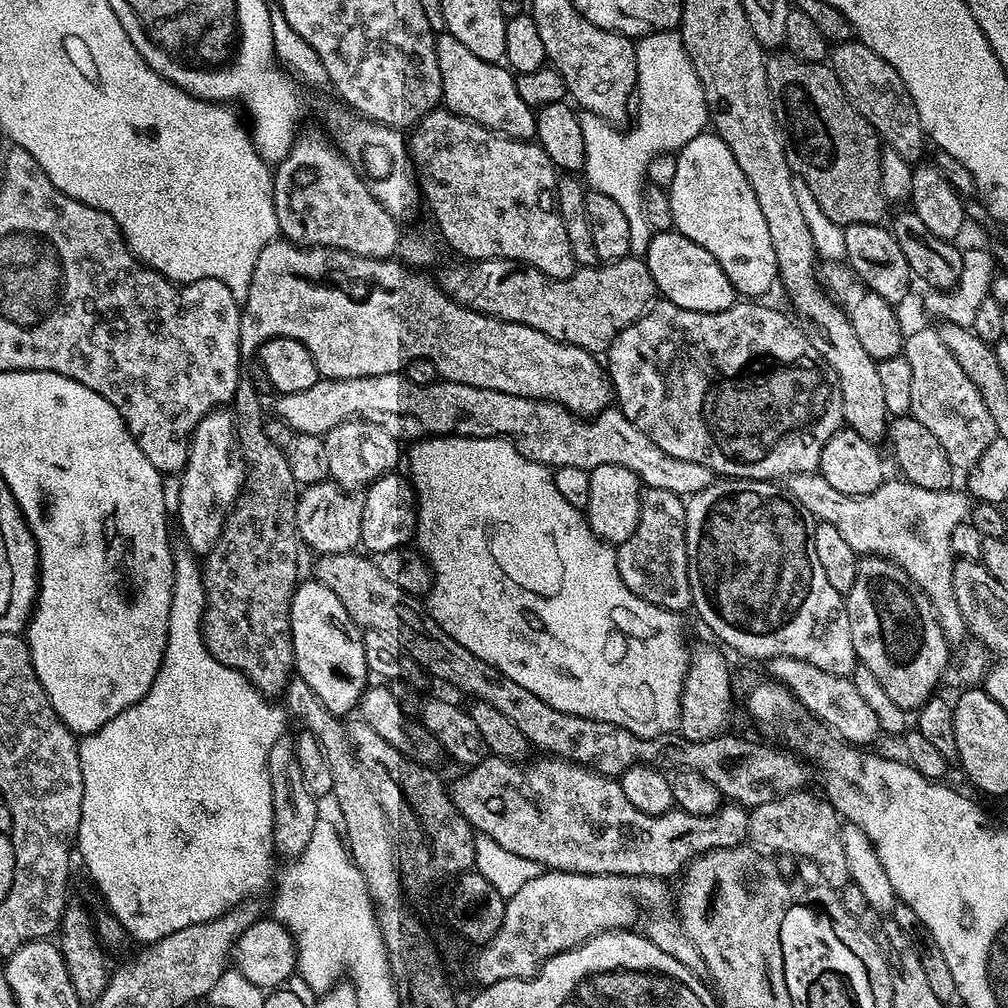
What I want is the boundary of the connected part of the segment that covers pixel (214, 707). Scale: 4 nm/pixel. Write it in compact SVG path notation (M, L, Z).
M180 550L174 556L176 565L174 566L174 588L172 597L170 598L170 612L168 618L168 633L165 636L164 657L160 662L160 669L154 678L148 692L134 706L130 706L126 710L122 710L122 714L118 714L114 718L110 718L110 722L106 722L106 726L102 726L97 732L92 732L88 736L83 737L79 741L80 749L80 770L82 772L82 812L80 821L78 822L78 830L76 831L75 847L78 849L78 856L84 859L84 864L88 867L88 872L92 875L94 883L100 887L100 892L104 895L104 900L108 903L107 911L116 917L121 929L125 933L128 932L136 940L141 940L141 945L147 946L155 944L157 940L166 938L166 934L174 934L174 930L186 930L186 926L194 926L195 924L205 924L208 920L218 918L234 904L239 904L241 900L251 897L252 892L256 892L268 880L268 875L272 872L272 856L274 857L274 849L272 846L272 799L270 798L270 778L268 777L268 755L270 754L270 746L274 746L274 742L278 742L280 736L285 735L284 720L286 721L286 712L279 703L273 702L269 697L262 695L253 684L238 670L234 670L230 666L226 666L222 662L218 662L210 654L210 650L204 645L204 633L202 625L204 623L204 578L202 575L201 565L198 563L197 557L187 550Z

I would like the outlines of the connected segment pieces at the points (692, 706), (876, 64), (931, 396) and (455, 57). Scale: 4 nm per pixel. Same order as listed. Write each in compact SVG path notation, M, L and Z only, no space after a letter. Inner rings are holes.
M708 644L693 647L688 662L688 673L684 679L684 689L680 699L679 731L688 740L705 740L711 736L719 736L725 731L724 723L728 720L728 711L732 708L732 672L728 669L728 660L719 652L719 647L711 648Z
M851 40L835 45L830 52L830 66L855 108L874 126L880 138L912 165L923 161L926 137L910 92L890 62L874 53L864 43Z
M920 328L917 332L909 331L904 338L903 356L906 362L910 362L910 375L912 375L912 384L910 386L910 406L912 411L910 415L938 442L942 442L942 447L946 449L946 458L950 458L953 469L971 470L982 458L982 453L990 442L996 439L996 427L994 418L990 416L990 410L986 408L986 402L966 378L962 366L958 366L954 354L942 346L942 338L939 331L933 328Z
M444 30L437 35L438 70L442 74L442 100L449 112L457 112L476 124L512 140L532 140L536 135L536 113L518 95L515 75L507 67L491 64L470 54L458 38Z

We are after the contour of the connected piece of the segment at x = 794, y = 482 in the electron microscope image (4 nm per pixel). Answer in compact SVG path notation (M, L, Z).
M803 472L797 476L787 477L786 487L791 496L798 498L798 502L802 502L806 510L810 510L816 521L835 526L842 533L842 538L846 538L846 543L858 554L885 556L887 560L902 566L902 570L906 570L906 574L910 574L912 581L924 591L926 598L930 598L934 606L934 614L938 618L938 626L942 626L942 634L949 645L963 645L969 631L966 618L962 618L962 606L958 606L958 597L954 595L952 573L954 557L950 546L950 534L954 534L954 526L963 524L969 519L969 497L963 491L960 493L956 492L957 490L946 492L922 490L922 486L914 486L903 478L895 479L885 479L884 484L878 486L878 490L865 496L838 494L838 490L834 490L834 486L830 486L830 482L826 482L826 478L822 478L816 472Z

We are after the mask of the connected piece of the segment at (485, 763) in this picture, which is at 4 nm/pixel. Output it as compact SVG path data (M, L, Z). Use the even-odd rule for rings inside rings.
M485 755L482 762L471 765L465 776L460 776L450 784L450 799L456 815L461 816L465 822L479 835L486 838L494 838L498 846L518 854L522 858L530 858L530 862L538 862L545 869L554 872L577 872L578 874L590 874L591 876L651 876L653 878L669 878L676 871L687 869L688 865L698 856L704 856L714 850L726 850L727 848L739 848L748 840L748 814L749 809L741 804L731 802L721 803L720 809L714 814L695 816L679 810L673 810L661 816L642 814L642 810L634 810L632 803L622 794L622 786L619 779L611 776L603 776L600 772L593 772L591 768L584 768L580 764L571 764L568 760L559 758L540 758L544 760L532 760L529 764L514 760L503 760L501 756Z

